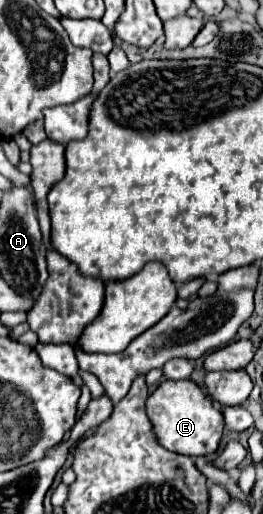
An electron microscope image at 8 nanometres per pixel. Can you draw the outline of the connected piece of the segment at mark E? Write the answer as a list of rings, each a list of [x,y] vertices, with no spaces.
[[[164,380],[146,400],[146,414],[160,446],[184,456],[214,454],[224,430],[224,418],[192,380]]]

